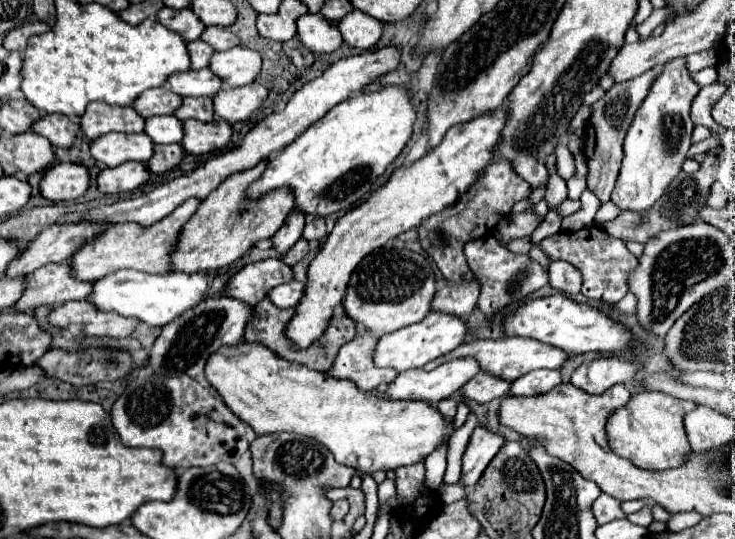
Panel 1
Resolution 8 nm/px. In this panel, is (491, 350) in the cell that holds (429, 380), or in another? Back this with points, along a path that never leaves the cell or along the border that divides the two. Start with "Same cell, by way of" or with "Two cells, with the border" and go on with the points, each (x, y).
Two cells, with the border (424, 368), (425, 371), (433, 371), (442, 363), (470, 356), (478, 360), (481, 370)

